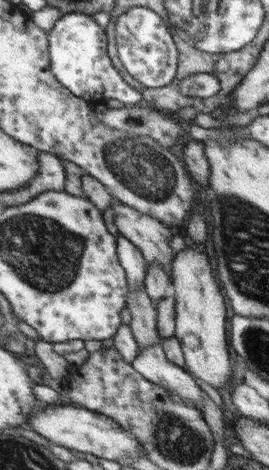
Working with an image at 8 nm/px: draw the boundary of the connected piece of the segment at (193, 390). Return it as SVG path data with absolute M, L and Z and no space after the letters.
M163 344L140 347L139 356L133 365L145 378L203 407L203 388L195 382L193 374L187 368L168 359Z

